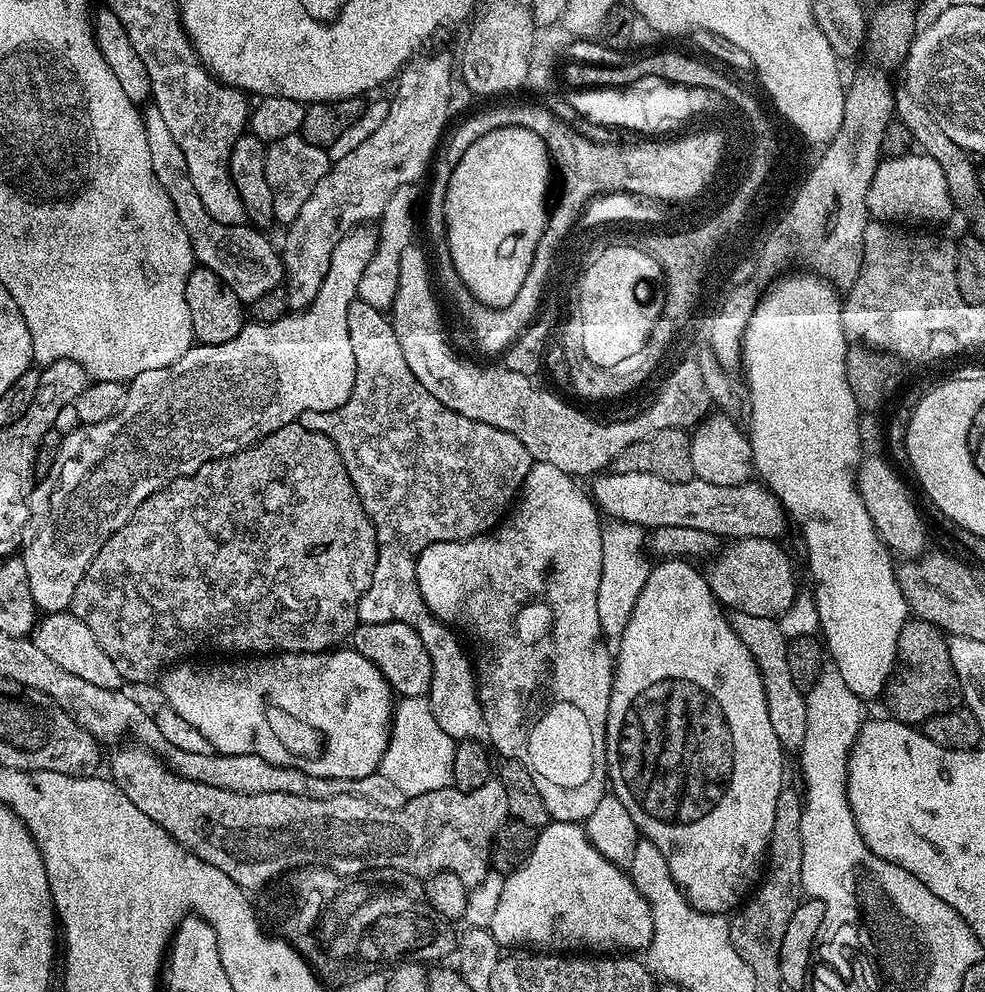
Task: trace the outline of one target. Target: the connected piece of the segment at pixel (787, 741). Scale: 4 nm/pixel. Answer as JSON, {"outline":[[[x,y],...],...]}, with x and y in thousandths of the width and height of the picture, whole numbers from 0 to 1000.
{"outline":[[[743,617],[741,624],[745,639],[749,639],[751,646],[761,655],[761,659],[776,684],[778,710],[782,716],[782,732],[786,732],[786,740],[790,740],[790,748],[798,756],[810,756],[818,744],[818,708],[816,707],[817,699],[812,698],[810,693],[806,692],[806,679],[802,677],[802,669],[799,667],[802,646],[796,642],[791,628],[785,623],[770,623],[765,619]]]}

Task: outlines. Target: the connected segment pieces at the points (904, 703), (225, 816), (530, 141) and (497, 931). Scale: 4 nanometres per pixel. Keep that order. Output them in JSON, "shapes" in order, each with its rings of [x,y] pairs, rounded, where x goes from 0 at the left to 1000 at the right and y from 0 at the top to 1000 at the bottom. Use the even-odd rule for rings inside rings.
{"shapes":[[[[933,623],[923,624],[918,629],[912,639],[912,651],[910,652],[910,672],[907,673],[905,681],[902,683],[902,691],[895,699],[895,706],[902,709],[902,714],[909,725],[916,727],[917,730],[927,732],[937,731],[938,727],[943,726],[948,720],[953,718],[963,718],[965,714],[976,713],[977,699],[973,679],[964,667],[962,658],[962,645],[959,638],[942,629]]],[[[145,752],[133,753],[122,754],[115,760],[114,767],[110,770],[111,776],[114,777],[111,778],[112,785],[122,793],[124,800],[128,800],[128,804],[132,804],[132,808],[136,808],[136,813],[140,813],[140,817],[144,817],[144,821],[148,821],[148,825],[160,829],[160,833],[164,833],[164,837],[174,841],[186,855],[191,856],[201,865],[213,869],[213,873],[221,873],[221,877],[225,877],[225,881],[229,881],[229,885],[234,885],[242,894],[249,897],[271,896],[275,889],[273,884],[280,882],[280,879],[287,878],[292,881],[297,877],[314,873],[328,873],[345,883],[360,883],[379,875],[399,875],[425,884],[440,879],[456,879],[457,881],[465,881],[465,885],[469,885],[471,892],[478,897],[483,895],[485,889],[489,889],[489,885],[493,885],[493,881],[497,878],[499,847],[504,844],[504,838],[517,826],[514,795],[511,794],[507,784],[497,785],[489,792],[485,792],[485,796],[477,796],[476,798],[465,796],[462,792],[449,796],[437,796],[437,800],[424,800],[415,804],[404,817],[388,817],[388,813],[380,813],[380,808],[372,808],[372,804],[363,804],[362,802],[340,802],[330,806],[320,806],[319,804],[307,804],[303,800],[242,800],[234,796],[223,796],[221,792],[209,792],[205,788],[193,788],[189,784],[185,784],[180,778],[175,777],[158,759],[151,758]]],[[[523,128],[489,135],[489,139],[478,144],[469,159],[458,166],[451,204],[453,249],[460,272],[475,293],[495,310],[516,309],[542,264],[543,250],[558,217],[557,211],[552,211],[556,202],[556,169],[558,173],[556,149],[550,139],[536,130]]],[[[565,827],[563,829],[558,829],[553,833],[553,835],[547,836],[546,842],[544,844],[544,851],[540,854],[540,860],[536,862],[536,868],[532,870],[528,875],[522,876],[522,878],[515,880],[512,884],[512,892],[510,893],[510,905],[506,905],[506,913],[502,917],[502,925],[499,926],[499,930],[497,932],[497,938],[502,942],[502,946],[507,950],[513,957],[516,958],[528,958],[531,952],[537,952],[537,957],[540,958],[592,958],[597,962],[613,962],[618,958],[625,958],[621,956],[630,956],[630,961],[634,962],[646,962],[646,959],[657,957],[659,950],[662,948],[662,943],[664,942],[664,929],[662,928],[662,922],[660,921],[660,913],[658,912],[658,907],[651,901],[648,897],[648,893],[644,891],[642,888],[641,882],[630,872],[624,871],[623,869],[619,869],[615,865],[611,865],[611,861],[607,861],[607,857],[603,855],[601,850],[599,849],[599,845],[594,841],[592,834],[589,831],[580,831],[579,829],[571,829],[570,827]]]]}

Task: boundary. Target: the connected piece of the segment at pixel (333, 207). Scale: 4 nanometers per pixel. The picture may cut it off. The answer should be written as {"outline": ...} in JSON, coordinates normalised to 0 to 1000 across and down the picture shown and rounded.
{"outline":[[[435,56],[431,60],[422,58],[417,61],[405,74],[404,82],[406,86],[402,89],[402,94],[396,97],[394,114],[392,115],[392,123],[388,123],[388,127],[384,127],[384,131],[380,131],[380,135],[376,135],[376,139],[372,139],[372,143],[368,143],[368,147],[363,147],[359,151],[355,151],[355,155],[351,155],[351,159],[340,162],[334,168],[333,173],[327,179],[327,183],[323,183],[323,188],[319,188],[319,192],[315,192],[315,200],[311,200],[311,205],[307,207],[307,212],[303,216],[303,220],[298,220],[296,226],[291,227],[288,238],[288,250],[286,246],[286,265],[288,267],[287,289],[292,295],[292,309],[296,313],[308,313],[314,310],[319,304],[319,300],[323,296],[323,292],[327,292],[327,280],[331,280],[331,272],[335,272],[335,256],[339,256],[339,248],[343,248],[343,244],[357,230],[363,226],[373,226],[381,223],[392,212],[392,204],[396,204],[396,196],[400,196],[400,192],[404,192],[413,185],[422,185],[425,177],[435,169],[435,164],[439,161],[439,152],[443,149],[443,144],[447,141],[447,136],[451,133],[451,128],[455,125],[455,108],[459,105],[459,71],[461,75],[461,65],[459,69],[459,60],[455,56]]]}

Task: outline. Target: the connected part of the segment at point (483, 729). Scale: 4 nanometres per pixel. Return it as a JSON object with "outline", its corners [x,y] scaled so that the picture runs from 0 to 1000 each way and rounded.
{"outline":[[[362,300],[355,308],[353,324],[361,366],[359,393],[347,410],[337,415],[312,415],[305,419],[303,426],[339,446],[382,535],[384,563],[376,595],[372,595],[363,607],[364,628],[412,627],[412,631],[420,634],[439,664],[439,686],[434,704],[441,716],[441,728],[445,728],[459,746],[491,748],[495,746],[495,733],[489,720],[480,666],[468,642],[456,630],[444,625],[432,611],[422,586],[422,565],[432,550],[475,544],[503,532],[532,491],[532,483],[542,465],[522,438],[493,429],[493,425],[481,425],[449,409],[442,394],[431,391],[412,367],[398,324],[387,311]]]}

